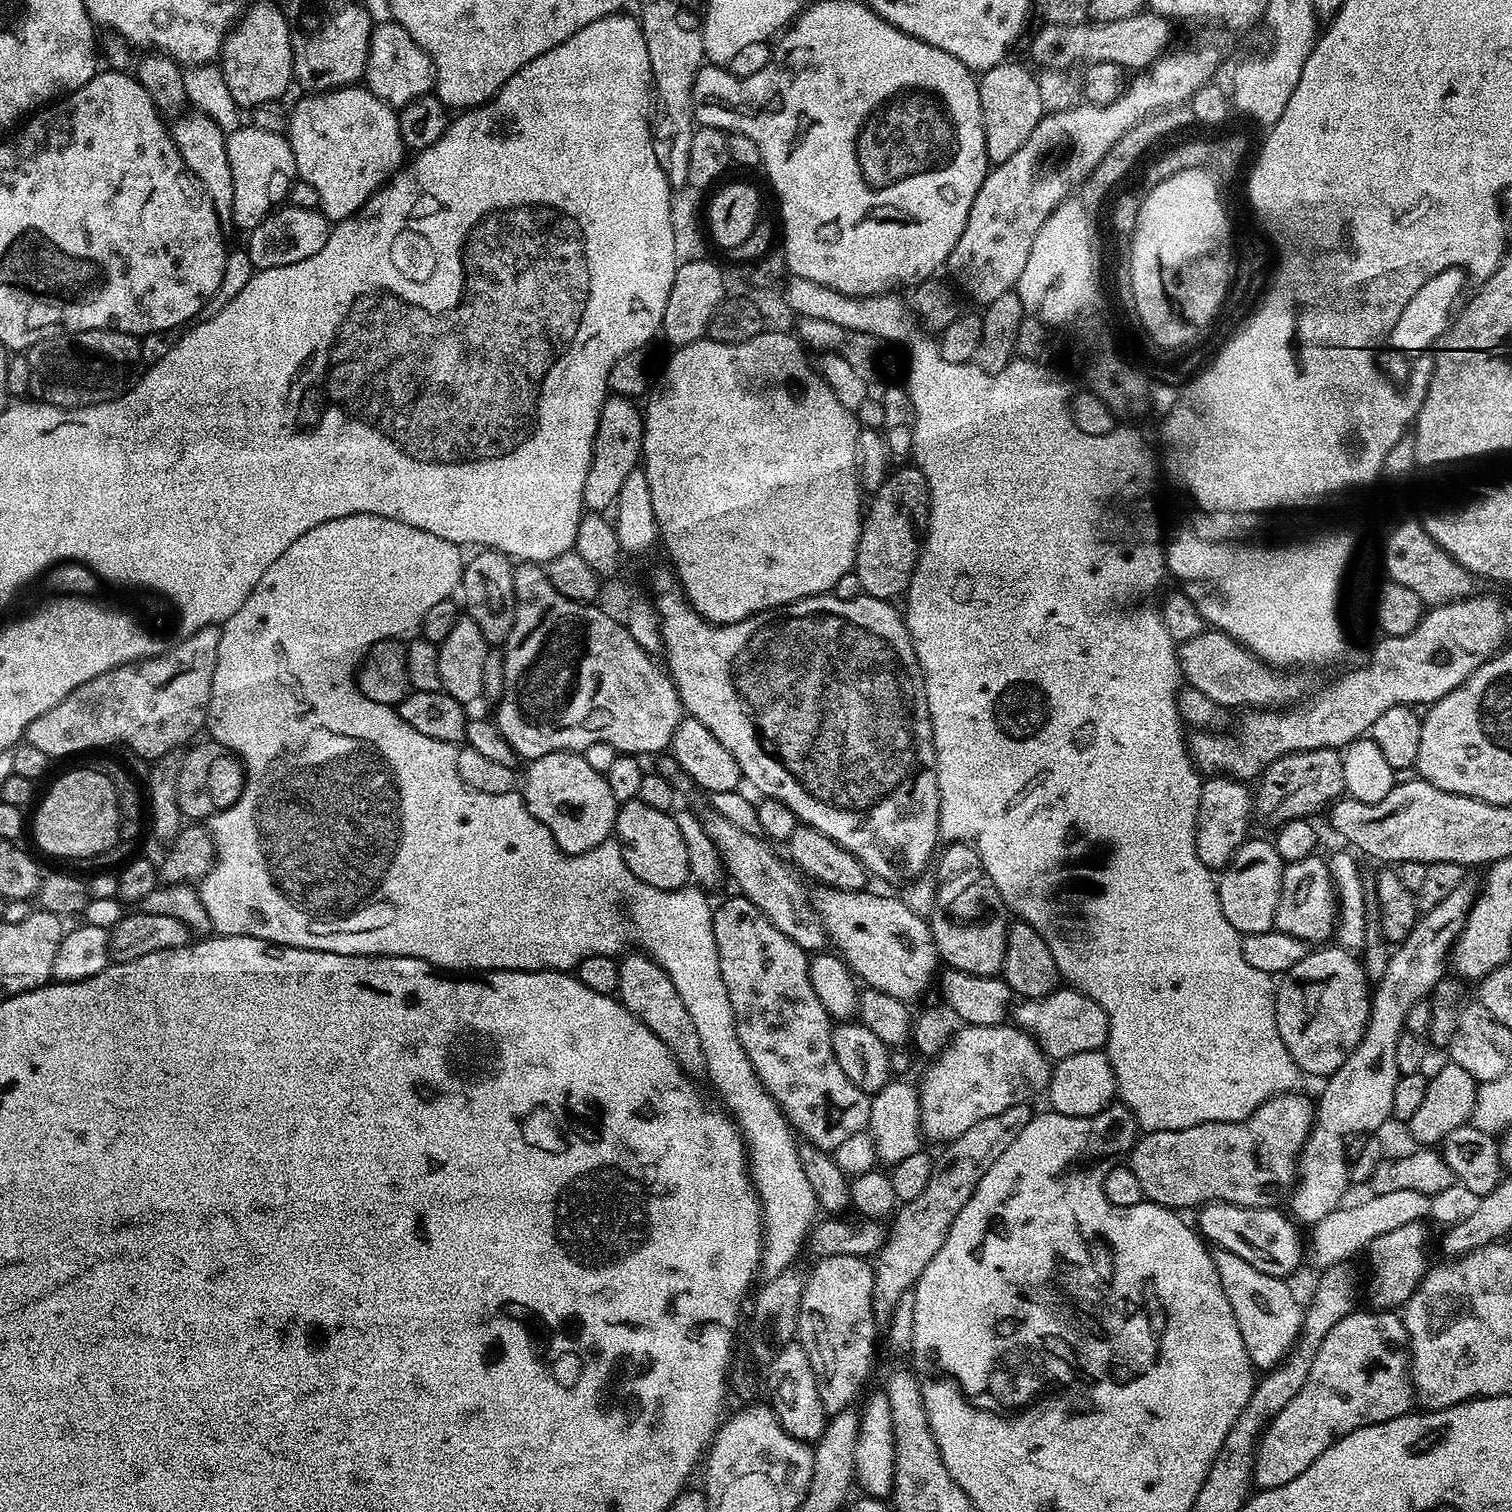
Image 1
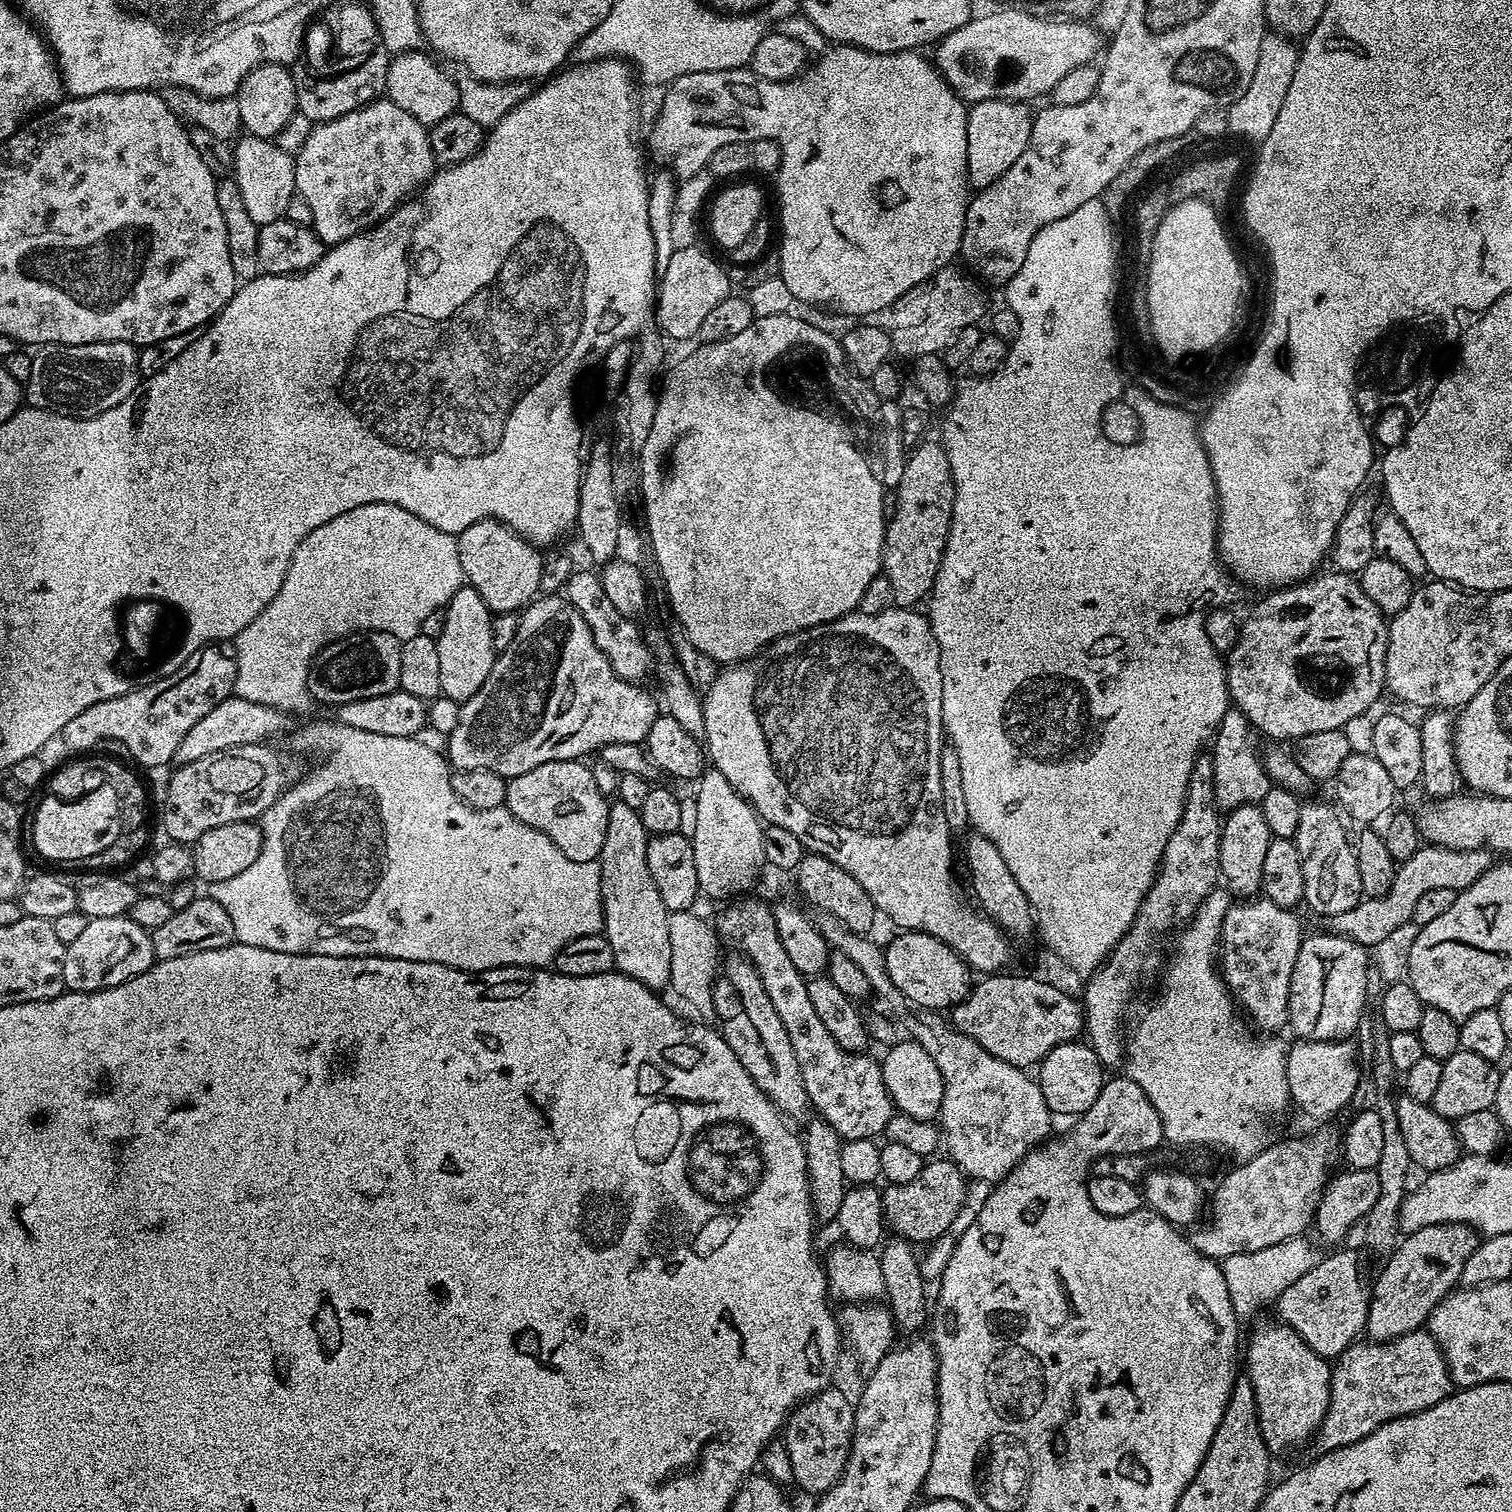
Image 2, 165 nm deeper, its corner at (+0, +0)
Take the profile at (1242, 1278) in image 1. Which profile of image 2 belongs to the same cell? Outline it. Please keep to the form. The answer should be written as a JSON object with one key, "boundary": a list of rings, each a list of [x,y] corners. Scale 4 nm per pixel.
{"boundary":[[[1273,1322],[1264,1324],[1252,1337],[1246,1340],[1246,1360],[1248,1356],[1248,1372],[1246,1379],[1252,1384],[1256,1399],[1256,1420],[1260,1424],[1260,1433],[1269,1453],[1288,1452],[1299,1444],[1313,1439],[1320,1429],[1322,1418],[1328,1413],[1328,1403],[1332,1400],[1333,1365],[1323,1356],[1319,1356],[1304,1339],[1287,1324]]]}

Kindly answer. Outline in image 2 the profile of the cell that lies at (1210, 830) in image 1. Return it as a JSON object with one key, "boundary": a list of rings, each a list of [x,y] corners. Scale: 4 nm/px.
{"boundary":[[[1235,706],[1229,707],[1210,744],[1210,755],[1214,762],[1214,794],[1221,809],[1231,810],[1243,804],[1259,804],[1274,787],[1258,748],[1256,752],[1256,740],[1257,733],[1248,723],[1246,714]]]}

